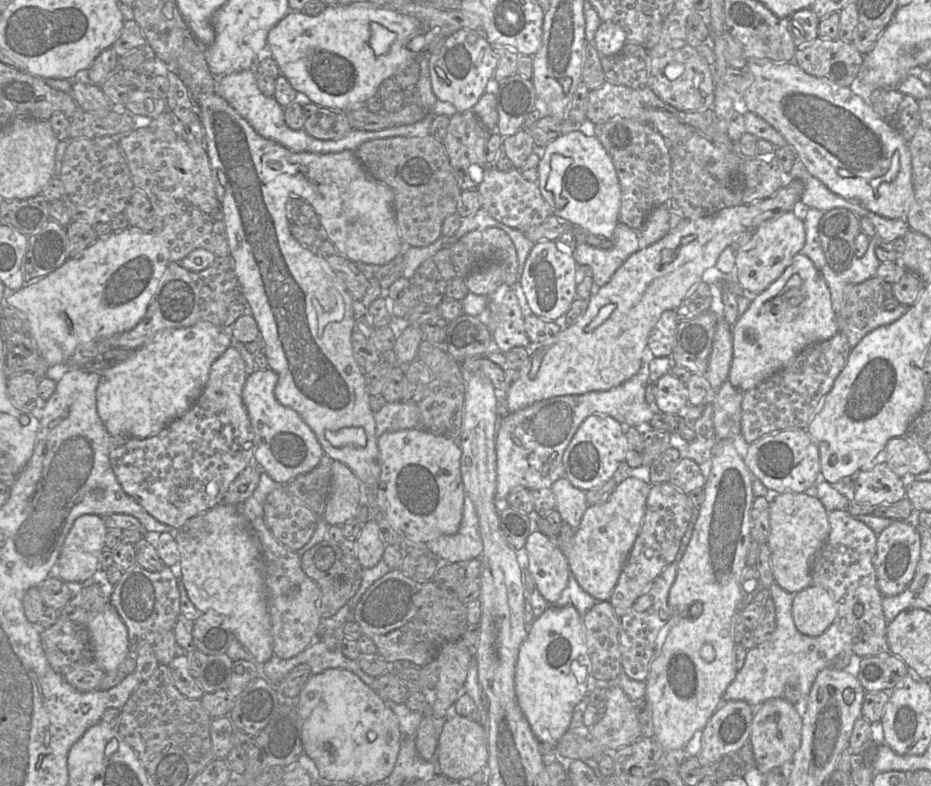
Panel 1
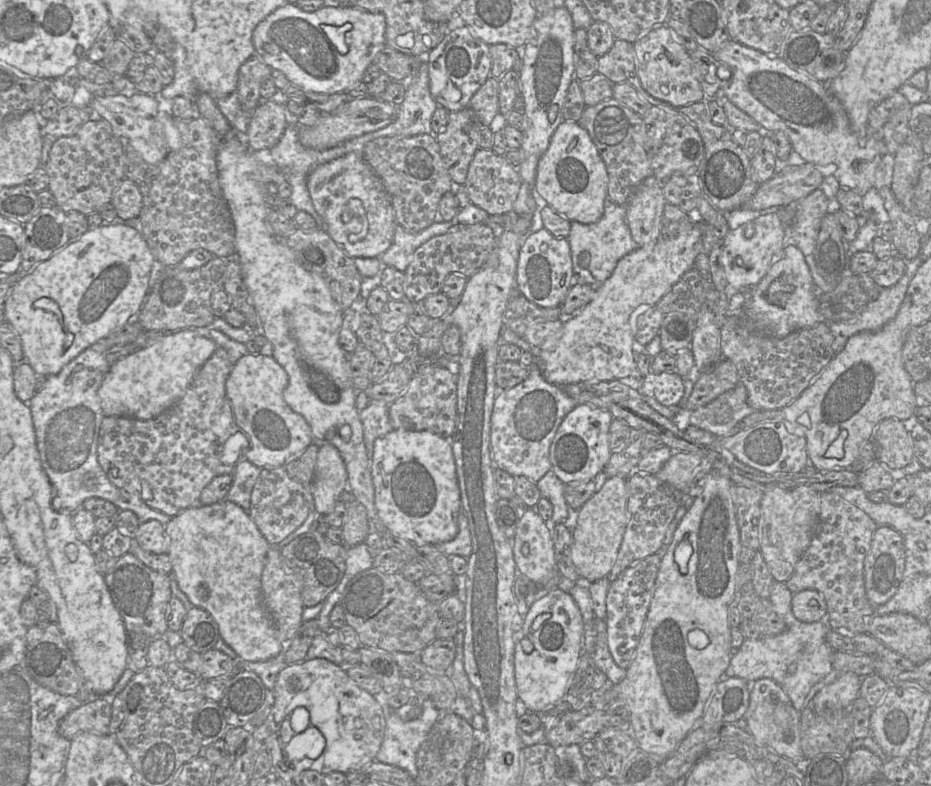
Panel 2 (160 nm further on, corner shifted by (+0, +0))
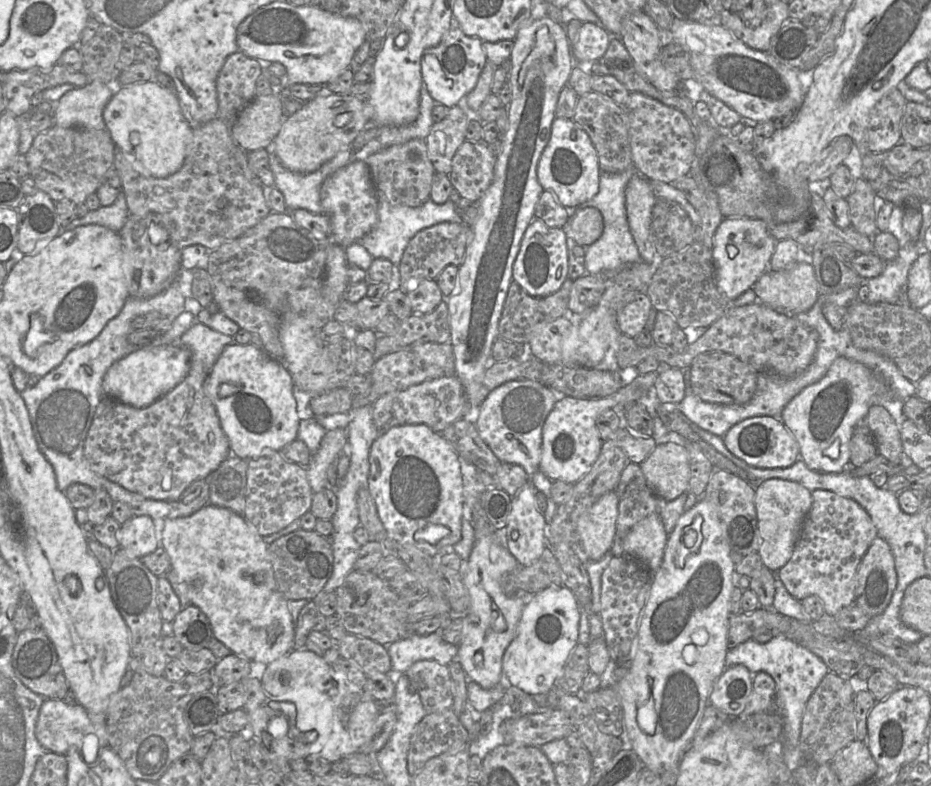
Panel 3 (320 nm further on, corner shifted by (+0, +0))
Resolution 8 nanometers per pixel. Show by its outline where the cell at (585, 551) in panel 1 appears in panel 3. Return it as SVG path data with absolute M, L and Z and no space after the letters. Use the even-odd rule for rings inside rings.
M610 491L601 496L578 521L579 543L587 560L598 560L612 548L616 535L618 495Z

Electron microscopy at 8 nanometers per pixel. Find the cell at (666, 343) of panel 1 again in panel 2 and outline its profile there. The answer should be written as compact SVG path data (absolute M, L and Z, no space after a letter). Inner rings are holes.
M640 305L630 316L630 324L636 341L648 345L659 334L664 314L657 305Z

